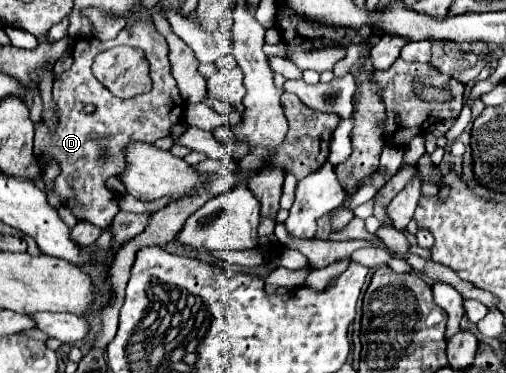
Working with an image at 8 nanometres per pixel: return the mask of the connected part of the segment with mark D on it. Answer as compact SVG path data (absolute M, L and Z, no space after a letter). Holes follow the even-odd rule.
M136 22L134 26L124 28L114 40L100 42L96 38L84 38L72 42L74 66L56 76L52 88L52 104L58 114L58 124L54 130L40 120L36 126L34 156L40 164L40 176L32 180L36 188L44 194L46 188L46 164L44 158L54 160L60 166L60 174L52 180L52 194L60 198L62 204L72 204L72 214L78 220L90 222L98 228L106 228L116 212L120 212L118 196L106 188L106 180L116 176L124 168L124 144L136 142L154 142L168 136L168 128L182 120L184 100L174 82L170 62L168 62L168 44L166 38L156 32L152 22ZM118 44L130 44L144 50L146 60L152 64L152 90L130 100L116 98L106 86L102 86L92 74L92 60L98 52L104 52ZM92 104L94 112L84 112L84 106Z

